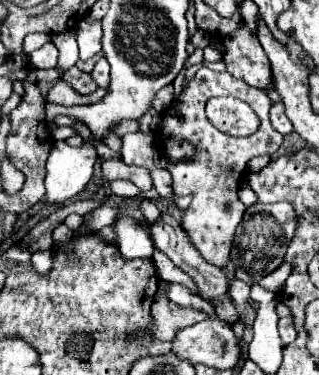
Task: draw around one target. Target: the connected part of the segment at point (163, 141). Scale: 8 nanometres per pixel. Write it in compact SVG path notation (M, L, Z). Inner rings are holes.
M200 67L196 77L188 81L182 89L180 97L174 103L174 109L186 117L184 123L178 123L178 113L162 113L158 129L154 131L156 141L160 141L160 151L168 159L168 171L172 175L172 189L178 197L194 195L190 207L182 215L182 227L186 229L190 241L198 247L202 257L208 263L224 267L228 263L228 255L232 249L232 239L242 215L246 211L244 203L238 199L238 189L244 185L248 175L248 161L258 155L274 155L284 137L270 125L268 111L270 99L264 91L246 85L242 79L234 79L226 71L212 71L208 67ZM214 95L232 95L240 101L246 101L254 109L260 119L260 129L250 137L230 137L218 133L218 129L206 117L206 101ZM190 157L190 167L178 167L178 163Z

